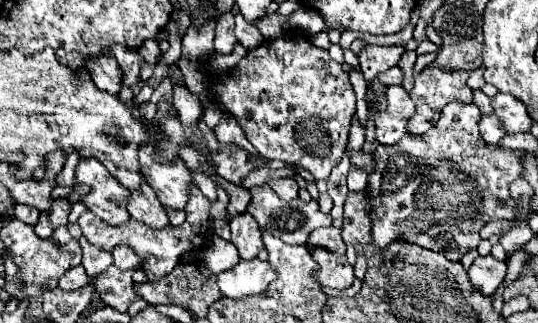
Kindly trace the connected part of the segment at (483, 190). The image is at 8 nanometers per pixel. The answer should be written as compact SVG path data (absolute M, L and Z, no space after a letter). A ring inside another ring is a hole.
M451 102L443 108L439 122L427 134L409 134L393 146L377 146L375 170L367 178L367 190L371 200L371 240L381 252L391 242L411 242L437 254L443 254L449 262L459 262L463 254L477 248L477 244L481 242L479 230L487 222L515 218L515 200L509 196L509 184L521 176L521 150L517 150L517 154L509 154L509 150L505 148L493 148L485 144L477 128L479 118L481 112L475 104ZM437 158L457 162L459 166L447 166L447 162L443 162L443 166L437 166ZM457 168L469 174L479 190L475 190L475 186L471 186L471 182L467 182L467 178L463 178Z

